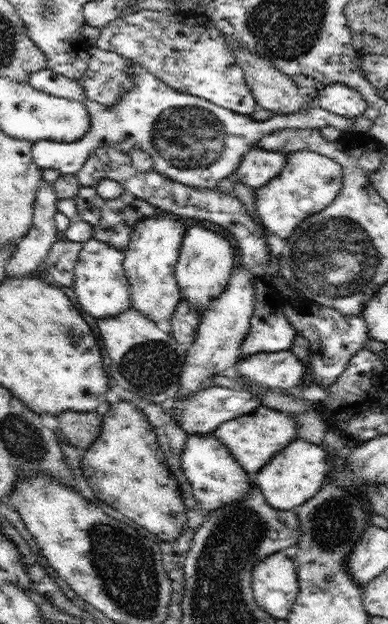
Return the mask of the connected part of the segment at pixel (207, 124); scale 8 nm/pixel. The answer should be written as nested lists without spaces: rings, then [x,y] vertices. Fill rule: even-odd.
[[[129,61],[132,66],[132,80],[134,87],[122,95],[116,105],[100,105],[86,99],[84,87],[76,79],[68,79],[64,75],[42,68],[28,77],[28,82],[34,89],[62,97],[74,99],[86,105],[90,115],[90,128],[78,141],[64,143],[52,140],[38,140],[32,143],[32,157],[34,163],[45,168],[56,168],[62,174],[74,174],[82,168],[88,156],[104,144],[126,153],[134,147],[140,147],[153,159],[153,168],[186,186],[198,188],[216,188],[218,181],[230,177],[239,166],[248,150],[258,146],[258,140],[266,134],[272,134],[278,128],[312,128],[320,129],[324,126],[334,127],[343,137],[360,133],[354,128],[354,118],[336,115],[318,105],[310,107],[308,111],[288,113],[288,115],[273,115],[266,121],[256,121],[250,115],[242,115],[218,107],[207,99],[196,95],[182,93],[166,83],[160,81],[142,65]]]

